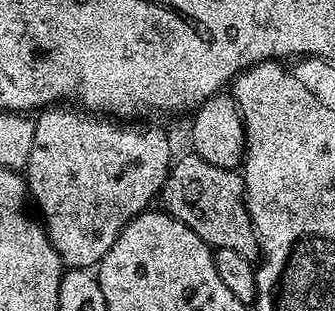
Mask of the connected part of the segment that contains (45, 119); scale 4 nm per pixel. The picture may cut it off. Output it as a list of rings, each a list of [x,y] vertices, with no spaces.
[[[47,107],[33,118],[34,134],[32,135],[32,155],[28,155],[28,163],[24,170],[28,197],[31,202],[38,204],[42,212],[40,224],[46,230],[46,237],[52,243],[52,247],[60,255],[63,266],[71,269],[93,270],[108,253],[108,247],[116,243],[120,231],[136,215],[147,212],[151,208],[150,200],[157,198],[162,191],[162,184],[166,176],[170,174],[172,156],[170,157],[170,137],[158,125],[146,125],[150,123],[115,123],[102,115],[95,115],[89,111],[83,111],[78,107]]]

